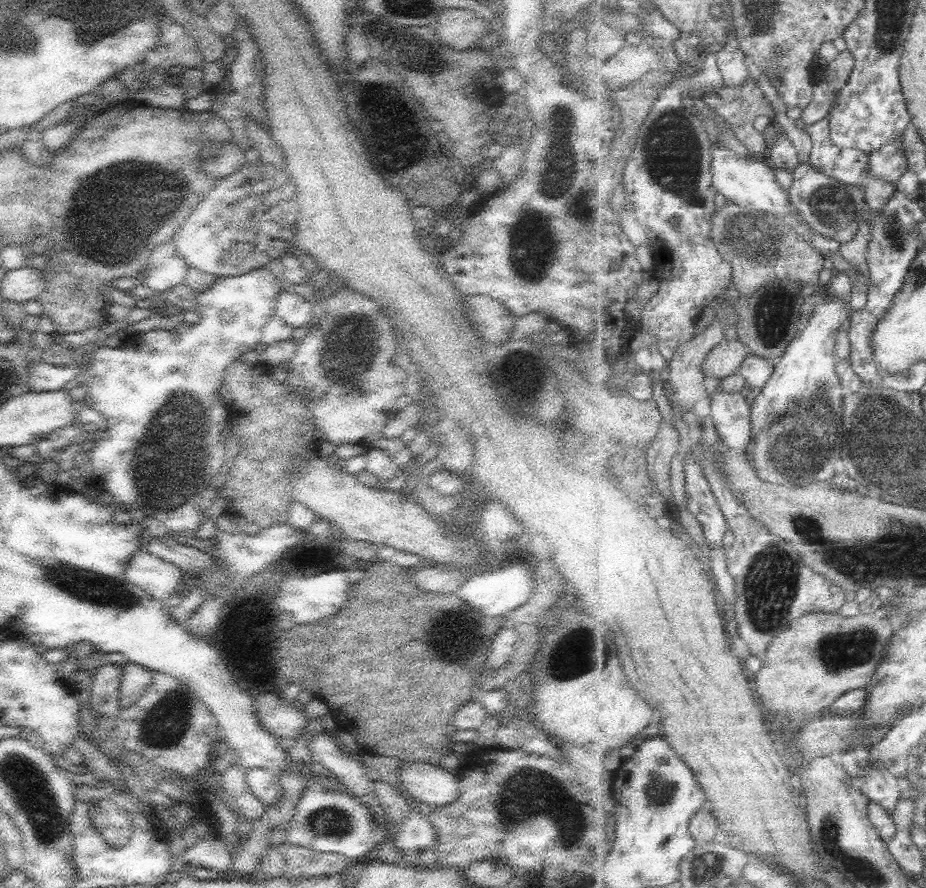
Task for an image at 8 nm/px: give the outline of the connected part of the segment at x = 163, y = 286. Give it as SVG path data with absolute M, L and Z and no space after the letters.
M171 239L154 250L141 280L159 295L166 290L174 289L178 284L183 284L190 268Z

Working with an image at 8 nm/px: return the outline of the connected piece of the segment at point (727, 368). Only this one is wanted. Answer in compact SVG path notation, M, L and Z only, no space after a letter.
M740 339L734 342L726 340L708 354L708 360L704 364L704 373L706 376L718 379L731 377L739 372L751 353L750 348Z

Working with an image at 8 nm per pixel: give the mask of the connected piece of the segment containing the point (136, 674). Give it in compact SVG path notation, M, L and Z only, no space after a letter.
M124 663L124 677L120 686L120 707L132 707L153 684L155 672L138 663Z

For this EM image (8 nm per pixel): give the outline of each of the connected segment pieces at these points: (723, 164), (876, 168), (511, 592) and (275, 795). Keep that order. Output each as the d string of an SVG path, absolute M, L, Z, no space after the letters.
M716 145L712 170L715 174L713 180L715 187L719 190L720 194L724 195L733 204L736 204L738 209L752 213L764 212L775 215L776 219L786 223L806 243L818 246L818 250L822 250L828 259L831 259L831 256L834 256L834 254L841 253L843 248L842 242L828 239L826 236L816 232L806 219L801 216L797 217L794 214L791 192L776 180L777 169L768 160L751 155L744 156L730 148Z
M902 138L888 143L871 154L871 177L896 183L896 187L899 187L900 178L904 177L909 166L908 153Z
M516 562L516 564L510 564L508 568L472 576L464 583L464 588L460 588L464 590L464 594L461 591L458 594L460 594L460 599L466 601L472 609L478 609L488 618L494 618L494 616L506 616L508 612L521 607L532 596L535 586L536 582L528 564Z
M252 768L246 774L250 790L266 805L266 808L282 799L283 786L280 774L264 768Z

